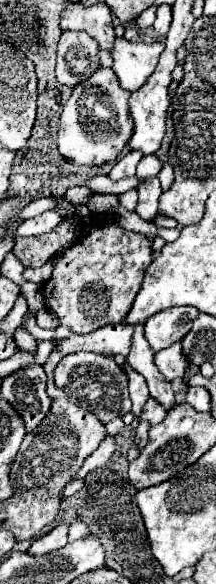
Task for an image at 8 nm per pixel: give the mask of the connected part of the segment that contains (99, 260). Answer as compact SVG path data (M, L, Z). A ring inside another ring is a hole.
M85 216L83 222L87 234L81 236L75 246L71 246L69 250L65 250L55 258L53 274L49 282L41 288L45 308L55 312L59 316L61 326L67 326L75 334L89 334L101 326L119 324L129 312L135 294L141 288L145 268L153 262L153 240L149 236L125 230L117 222L105 222L95 216Z

